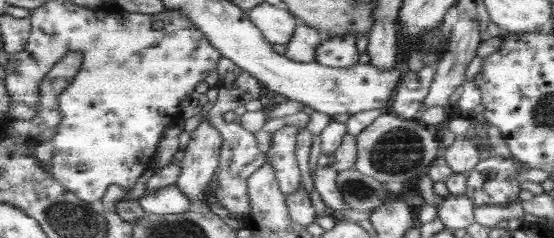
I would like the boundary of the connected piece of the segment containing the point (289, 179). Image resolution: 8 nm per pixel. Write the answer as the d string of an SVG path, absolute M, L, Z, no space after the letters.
M284 125L271 137L270 149L267 151L268 161L286 195L296 192L300 186L300 166L296 160L296 136L300 129Z

